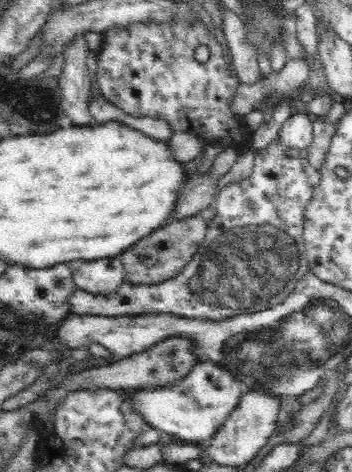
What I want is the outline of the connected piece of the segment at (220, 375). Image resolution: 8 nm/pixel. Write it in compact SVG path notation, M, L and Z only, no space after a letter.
M199 360L191 372L170 386L150 391L127 390L132 410L142 416L147 426L166 432L189 443L213 438L226 416L237 406L244 387L236 375L225 372L214 360Z

